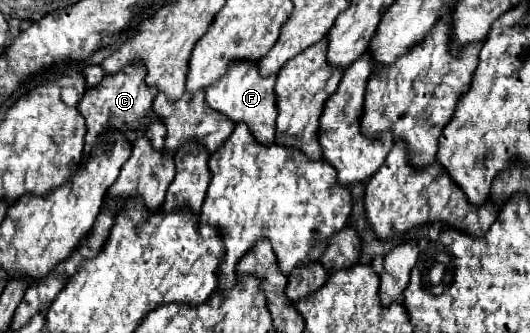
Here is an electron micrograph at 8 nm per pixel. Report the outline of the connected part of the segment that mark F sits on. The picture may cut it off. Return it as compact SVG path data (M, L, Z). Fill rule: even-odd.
M235 61L229 65L229 73L209 85L205 101L209 107L225 113L235 123L245 121L259 143L271 143L275 139L275 119L277 105L273 105L273 81L277 77L261 77L257 69L257 61Z

